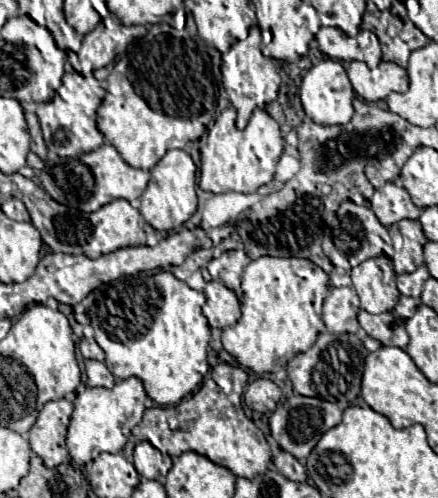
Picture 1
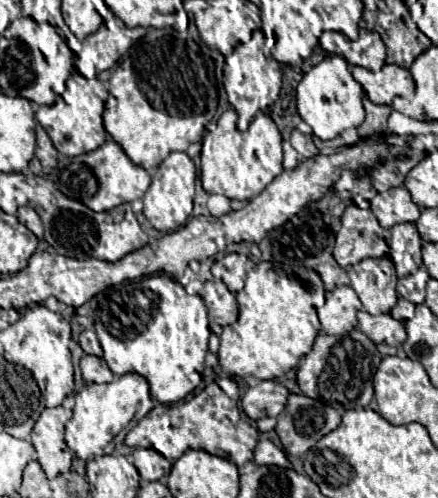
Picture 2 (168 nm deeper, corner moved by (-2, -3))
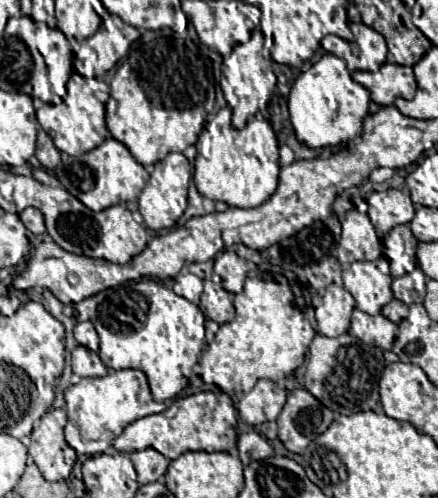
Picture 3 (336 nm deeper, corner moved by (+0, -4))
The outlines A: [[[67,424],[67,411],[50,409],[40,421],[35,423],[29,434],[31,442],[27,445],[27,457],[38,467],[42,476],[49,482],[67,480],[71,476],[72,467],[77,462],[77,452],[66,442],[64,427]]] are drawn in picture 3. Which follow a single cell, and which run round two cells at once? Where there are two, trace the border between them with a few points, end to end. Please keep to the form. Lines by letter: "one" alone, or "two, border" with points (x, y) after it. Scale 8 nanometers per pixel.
A: one

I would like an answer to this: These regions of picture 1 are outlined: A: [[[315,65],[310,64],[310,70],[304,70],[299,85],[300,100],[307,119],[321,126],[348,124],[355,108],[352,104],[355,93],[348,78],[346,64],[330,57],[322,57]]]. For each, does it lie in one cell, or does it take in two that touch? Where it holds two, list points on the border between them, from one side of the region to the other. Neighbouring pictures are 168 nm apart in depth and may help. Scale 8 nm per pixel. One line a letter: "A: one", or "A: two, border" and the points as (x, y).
A: one

